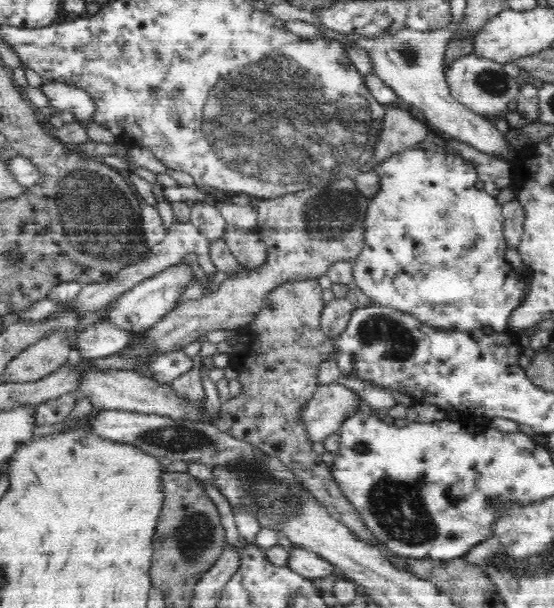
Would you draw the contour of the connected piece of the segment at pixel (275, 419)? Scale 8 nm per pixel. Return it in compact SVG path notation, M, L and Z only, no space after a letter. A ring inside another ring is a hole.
M317 281L281 285L268 295L270 299L264 301L253 322L239 330L231 330L231 338L227 341L233 343L231 366L239 372L237 379L242 384L242 393L222 404L215 425L228 436L250 442L285 462L296 474L297 481L329 510L329 515L345 523L357 537L385 551L393 565L408 571L406 557L389 552L368 532L360 514L342 494L322 455L311 447L314 442L309 439L300 418L303 406L316 394L321 362L336 358L338 353L335 340L321 330L320 316L325 306L322 292Z

